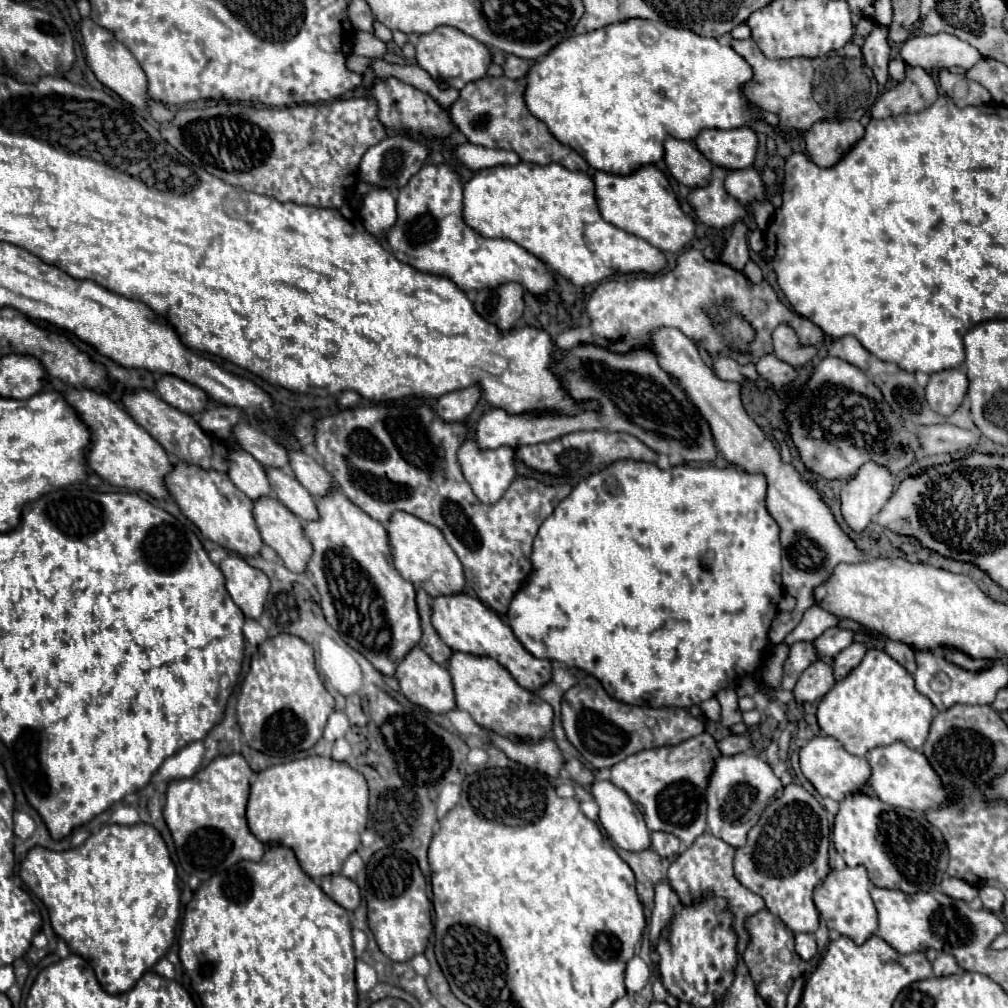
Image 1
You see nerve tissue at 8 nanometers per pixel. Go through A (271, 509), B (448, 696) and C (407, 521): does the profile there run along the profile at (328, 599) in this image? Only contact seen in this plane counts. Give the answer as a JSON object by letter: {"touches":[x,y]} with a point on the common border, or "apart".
{"A":{"touches":[310,544]},"B":{"touches":[402,658]},"C":{"touches":[392,560]}}

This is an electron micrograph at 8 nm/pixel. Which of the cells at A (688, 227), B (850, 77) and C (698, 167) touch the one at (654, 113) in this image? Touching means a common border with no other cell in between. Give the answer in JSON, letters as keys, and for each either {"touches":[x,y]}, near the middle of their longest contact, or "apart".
{"A":{"touches":[625,174]},"B":{"touches":[750,80]},"C":{"touches":[674,138]}}

